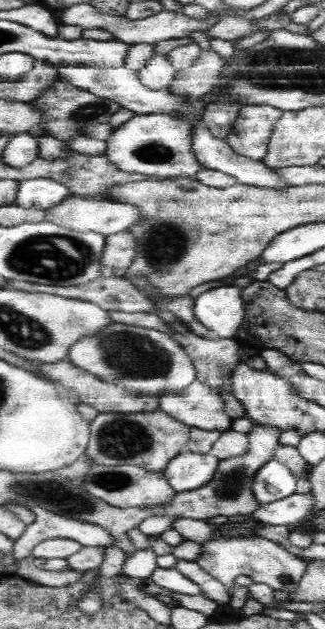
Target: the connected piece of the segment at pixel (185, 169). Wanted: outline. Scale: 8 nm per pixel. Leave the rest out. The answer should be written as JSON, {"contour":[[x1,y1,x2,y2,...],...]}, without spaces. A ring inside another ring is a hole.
{"contour":[[165,113,133,114,106,137,105,159,115,168,143,177,195,177,204,168,192,150,188,121]]}

